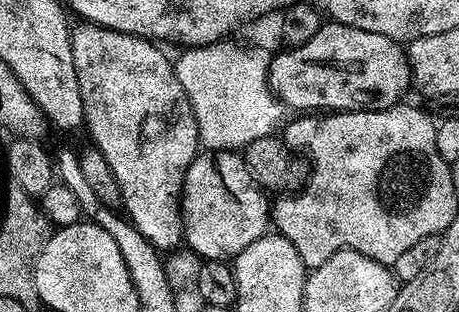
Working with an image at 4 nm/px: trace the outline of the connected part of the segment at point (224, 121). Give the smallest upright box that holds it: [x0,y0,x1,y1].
[174,46,285,151]

